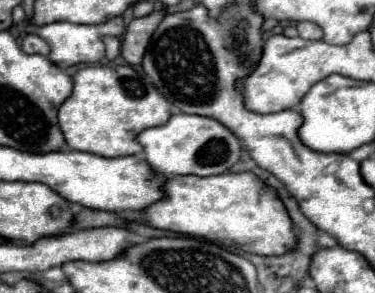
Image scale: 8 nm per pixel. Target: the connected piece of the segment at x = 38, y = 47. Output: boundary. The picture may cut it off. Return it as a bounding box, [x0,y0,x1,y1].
[21,34,49,56]

